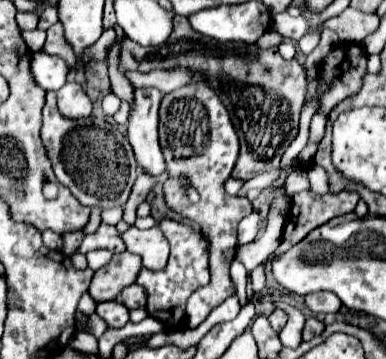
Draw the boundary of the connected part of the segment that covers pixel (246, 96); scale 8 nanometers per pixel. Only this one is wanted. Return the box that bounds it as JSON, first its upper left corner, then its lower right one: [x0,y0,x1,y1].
[120,16,306,178]

